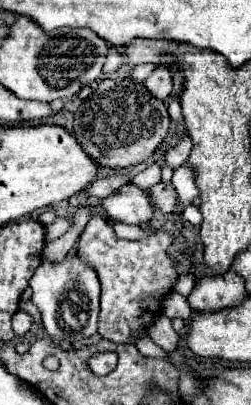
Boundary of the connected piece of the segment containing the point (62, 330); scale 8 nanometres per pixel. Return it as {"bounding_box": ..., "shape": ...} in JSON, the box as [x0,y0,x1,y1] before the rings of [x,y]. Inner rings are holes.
{"bounding_box":[29,252,101,342],"shape":[[[77,252],[65,256],[59,262],[43,260],[41,266],[35,270],[29,286],[33,290],[33,304],[41,310],[43,328],[51,338],[73,342],[73,340],[89,338],[97,332],[101,284],[99,284],[99,278],[97,278],[95,270],[91,270],[91,266],[87,266],[87,262],[83,262],[83,258]],[[73,312],[87,312],[89,320],[83,326],[75,328],[73,322],[65,320],[65,316],[75,316]]]}

